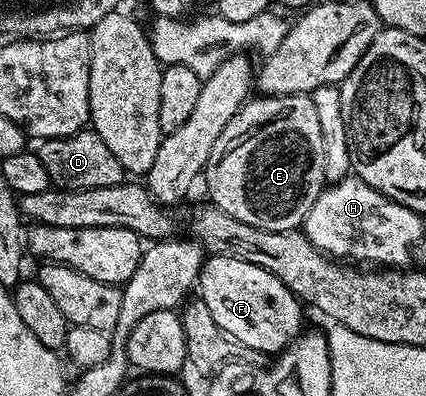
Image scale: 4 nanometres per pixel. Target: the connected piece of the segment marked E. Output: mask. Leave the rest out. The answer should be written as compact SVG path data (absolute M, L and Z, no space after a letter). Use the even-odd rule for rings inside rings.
M259 95L242 105L240 111L224 126L216 146L206 163L204 184L209 203L256 226L260 230L293 232L305 221L312 210L316 198L321 194L326 179L324 178L324 137L320 135L320 121L316 114L313 95L268 96Z

